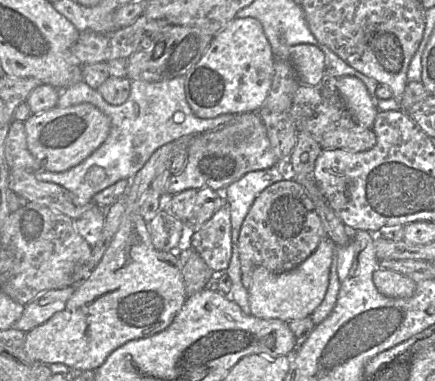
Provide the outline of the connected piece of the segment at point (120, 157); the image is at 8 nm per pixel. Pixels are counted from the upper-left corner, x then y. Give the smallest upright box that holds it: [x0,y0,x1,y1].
[35,76,236,204]

